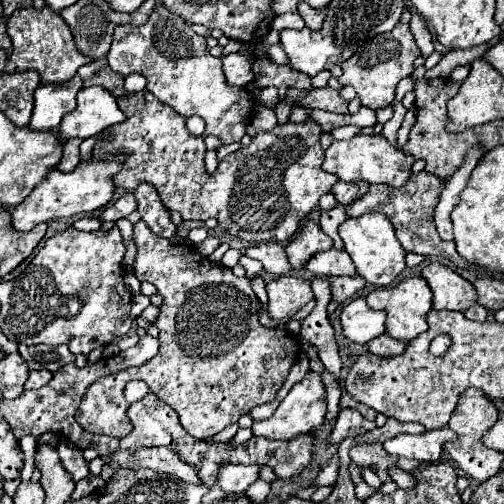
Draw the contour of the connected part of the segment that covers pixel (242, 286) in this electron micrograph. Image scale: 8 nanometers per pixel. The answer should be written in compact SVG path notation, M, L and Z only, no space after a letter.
M143 220L133 224L133 242L137 244L135 258L135 276L141 282L151 282L163 296L161 314L157 318L159 328L159 352L153 360L139 368L127 368L123 372L99 378L93 382L89 392L83 396L83 402L75 414L79 426L93 434L105 434L113 438L125 438L133 424L127 414L123 414L123 390L131 380L147 382L149 390L169 404L181 420L181 426L197 440L211 438L219 434L225 426L239 420L241 414L247 414L251 408L271 402L279 388L283 386L291 366L301 354L299 340L285 330L269 330L259 324L259 298L251 290L247 278L237 278L231 268L223 264L213 264L207 256L201 256L193 246L173 244L161 236L155 236Z

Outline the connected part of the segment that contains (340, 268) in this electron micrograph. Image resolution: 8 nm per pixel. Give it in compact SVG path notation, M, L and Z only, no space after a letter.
M331 248L327 252L321 252L321 254L315 254L313 258L309 258L309 262L305 264L305 270L313 272L313 274L355 276L353 260L349 258L349 254L345 250L337 250L337 248Z

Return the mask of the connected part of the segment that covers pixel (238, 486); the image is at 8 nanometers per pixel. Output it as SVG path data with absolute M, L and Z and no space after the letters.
M225 464L219 472L219 486L225 494L243 494L257 478L261 466L243 466L243 464Z

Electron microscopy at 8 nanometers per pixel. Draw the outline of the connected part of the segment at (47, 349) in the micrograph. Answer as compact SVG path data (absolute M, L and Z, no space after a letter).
M19 344L19 354L25 358L25 362L31 370L55 372L57 368L63 368L65 364L75 362L75 356L69 352L69 348L65 344L63 346L25 346L25 344Z

